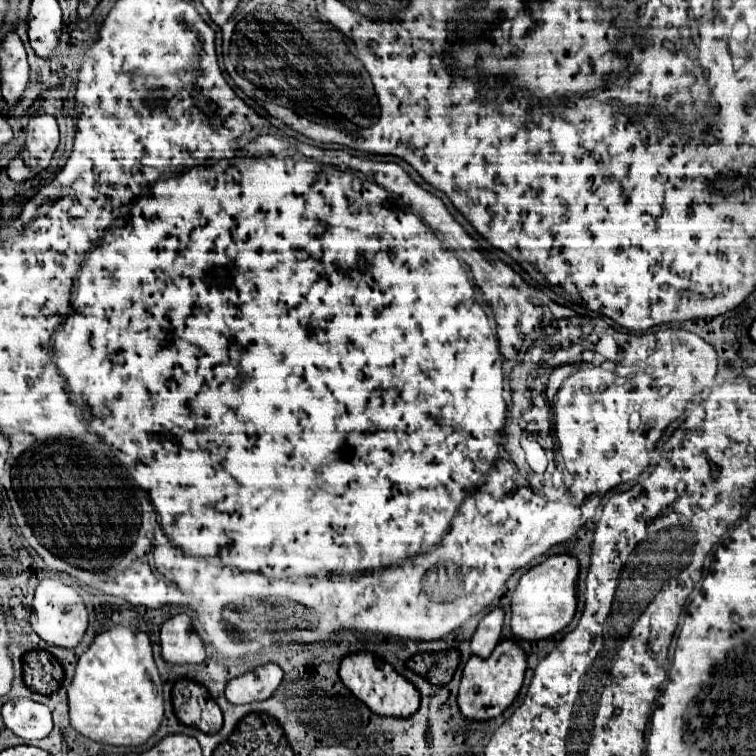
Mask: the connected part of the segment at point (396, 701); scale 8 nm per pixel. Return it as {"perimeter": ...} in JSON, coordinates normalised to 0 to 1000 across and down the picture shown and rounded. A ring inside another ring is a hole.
{"perimeter":[[[471,862],[455,868],[450,878],[450,897],[474,926],[487,931],[489,939],[503,947],[542,947],[556,934],[556,915],[550,913],[550,907],[532,897],[511,873],[497,870],[489,862]]]}

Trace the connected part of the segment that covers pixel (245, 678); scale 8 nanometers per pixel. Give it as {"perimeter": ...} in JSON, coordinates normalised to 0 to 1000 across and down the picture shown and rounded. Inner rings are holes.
{"perimeter":[[[347,878],[320,894],[312,894],[299,907],[299,923],[307,931],[344,929],[360,921],[373,902],[373,884],[368,878]]]}

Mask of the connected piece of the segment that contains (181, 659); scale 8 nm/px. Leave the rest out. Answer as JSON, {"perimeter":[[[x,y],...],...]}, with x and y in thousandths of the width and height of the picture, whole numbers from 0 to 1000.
{"perimeter":[[[233,812],[214,825],[214,831],[212,831],[212,854],[214,854],[217,873],[225,876],[225,878],[265,878],[272,870],[267,844],[259,839],[249,812]]]}

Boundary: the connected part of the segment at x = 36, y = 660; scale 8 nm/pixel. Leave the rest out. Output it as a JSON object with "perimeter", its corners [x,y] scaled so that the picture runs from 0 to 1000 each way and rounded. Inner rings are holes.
{"perimeter":[[[45,860],[32,865],[32,905],[50,918],[69,918],[85,899],[79,876],[61,860]]]}

